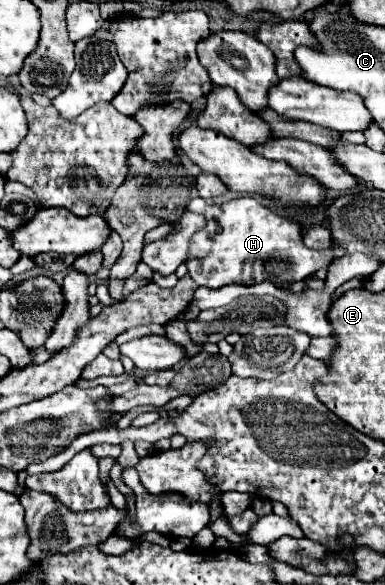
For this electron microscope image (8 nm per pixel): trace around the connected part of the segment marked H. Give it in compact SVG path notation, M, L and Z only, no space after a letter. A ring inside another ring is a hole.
M196 197L190 201L188 211L206 217L206 225L196 231L188 247L188 275L200 287L218 289L222 285L256 285L272 281L282 287L284 283L296 283L310 273L328 267L332 263L330 251L320 253L304 247L300 225L284 211L268 209L254 197L238 197L220 205L210 205Z

